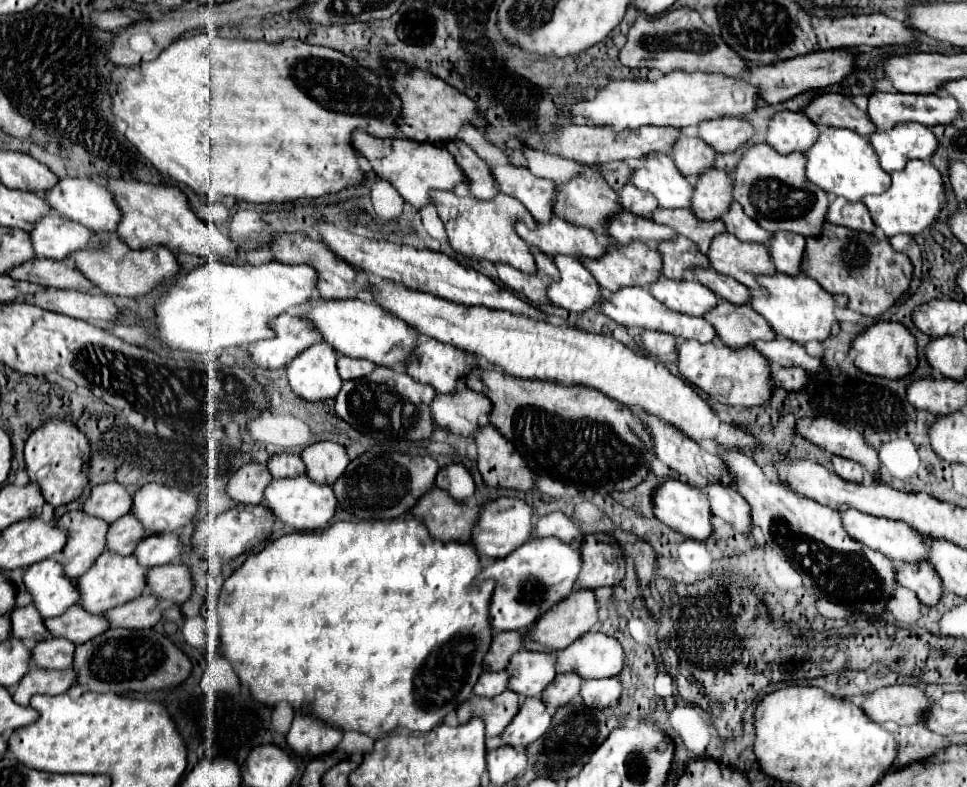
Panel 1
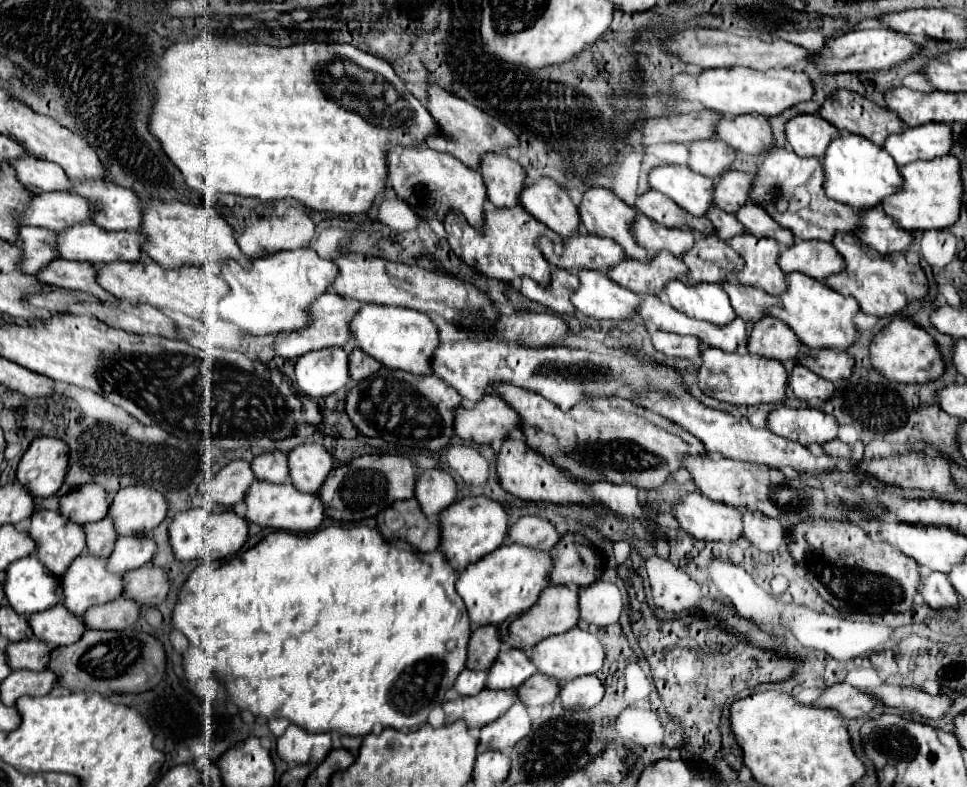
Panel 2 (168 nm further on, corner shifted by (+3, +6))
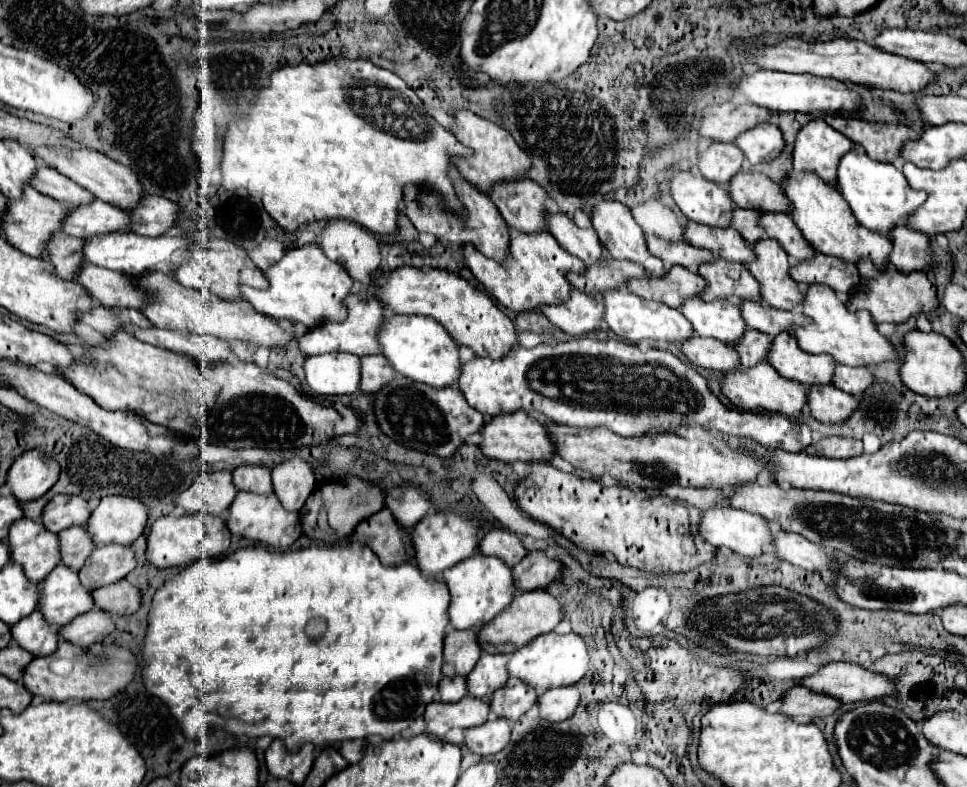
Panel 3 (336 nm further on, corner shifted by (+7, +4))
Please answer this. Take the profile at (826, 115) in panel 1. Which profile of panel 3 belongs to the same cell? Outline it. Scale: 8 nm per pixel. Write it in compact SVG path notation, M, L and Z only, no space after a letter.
M825 117L825 121L849 137L855 145L861 145L871 159L881 163L893 163L901 153L901 145L919 135L911 127L893 123L869 123L863 119L845 117Z

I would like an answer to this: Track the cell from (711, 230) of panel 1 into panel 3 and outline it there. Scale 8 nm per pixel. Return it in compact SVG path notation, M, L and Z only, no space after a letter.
M735 209L733 213L733 229L739 231L747 243L757 243L761 237L765 237L765 231L757 227L757 221L763 211L759 209Z

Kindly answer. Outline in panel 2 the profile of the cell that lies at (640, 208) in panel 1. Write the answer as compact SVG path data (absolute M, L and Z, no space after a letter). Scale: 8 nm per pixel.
M653 189L637 195L635 209L647 215L649 219L661 225L667 225L667 227L683 227L683 229L687 227L687 229L695 229L701 235L709 235L709 231L713 231L707 217L689 215L677 203L673 203L667 195L653 191Z

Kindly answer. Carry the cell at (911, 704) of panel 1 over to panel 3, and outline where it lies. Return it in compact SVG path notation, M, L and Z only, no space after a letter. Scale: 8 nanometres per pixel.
M801 685L787 689L785 695L781 697L781 701L783 701L783 705L781 705L779 713L785 713L787 717L793 717L793 719L825 717L841 707L841 703L837 699L823 695L823 693L813 693Z

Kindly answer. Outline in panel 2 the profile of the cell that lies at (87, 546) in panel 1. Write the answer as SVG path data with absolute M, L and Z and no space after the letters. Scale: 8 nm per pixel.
M37 511L29 535L37 541L39 559L55 577L63 577L69 563L85 551L83 527L69 523L59 511Z

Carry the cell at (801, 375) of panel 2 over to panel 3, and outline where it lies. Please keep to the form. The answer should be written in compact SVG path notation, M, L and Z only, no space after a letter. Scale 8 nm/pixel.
M809 385L809 409L821 423L841 423L853 409L857 409L857 397L835 389L833 385Z

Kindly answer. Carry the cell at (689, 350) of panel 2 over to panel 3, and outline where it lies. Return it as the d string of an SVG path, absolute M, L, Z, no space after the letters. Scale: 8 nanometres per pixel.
M693 337L687 339L681 345L681 351L685 357L699 367L729 373L733 369L741 369L741 361L737 361L737 353L729 349L729 345L717 341L717 339L703 339L703 337Z

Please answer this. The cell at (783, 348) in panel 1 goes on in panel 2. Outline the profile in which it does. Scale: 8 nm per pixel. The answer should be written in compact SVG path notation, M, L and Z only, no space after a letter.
M837 349L809 351L797 363L803 367L809 367L813 373L821 375L823 379L831 383L847 379L853 369L853 359L845 351L837 351Z

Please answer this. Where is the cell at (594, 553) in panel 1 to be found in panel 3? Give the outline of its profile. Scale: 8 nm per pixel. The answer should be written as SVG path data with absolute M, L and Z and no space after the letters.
M543 551L527 553L515 567L513 579L517 581L519 591L545 589L557 575L557 561L547 557Z

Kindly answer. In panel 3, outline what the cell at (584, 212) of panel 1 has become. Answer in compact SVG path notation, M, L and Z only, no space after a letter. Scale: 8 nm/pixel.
M601 201L595 209L593 209L593 227L603 243L603 247L607 247L607 251L611 251L611 257L617 257L617 259L627 259L627 261L633 261L633 263L639 263L647 269L649 275L655 275L655 277L663 277L667 273L665 265L661 263L661 259L653 257L647 249L647 243L645 243L645 235L643 235L643 229L637 225L637 221L633 219L631 215L631 209L625 207L623 203L619 201Z

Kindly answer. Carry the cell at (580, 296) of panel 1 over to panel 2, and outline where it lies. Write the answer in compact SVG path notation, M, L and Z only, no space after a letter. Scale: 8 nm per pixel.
M579 269L579 287L571 295L571 303L583 315L595 319L631 319L639 303L639 295L613 283L605 271Z

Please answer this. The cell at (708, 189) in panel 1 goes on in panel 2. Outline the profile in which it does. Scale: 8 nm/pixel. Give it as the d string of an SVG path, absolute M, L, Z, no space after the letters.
M729 169L721 173L721 177L715 183L713 205L727 213L735 213L747 201L749 187L751 187L751 175Z

